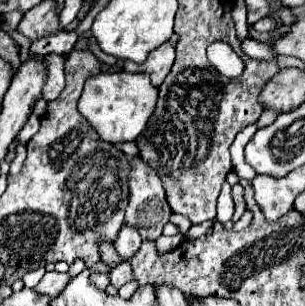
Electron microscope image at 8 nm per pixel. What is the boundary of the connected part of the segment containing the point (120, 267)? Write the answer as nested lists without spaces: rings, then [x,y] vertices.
[[[119,262],[117,266],[113,266],[113,268],[109,270],[109,276],[111,276],[111,284],[113,284],[115,288],[123,286],[125,282],[133,280],[133,272],[131,272],[131,264],[129,264],[129,262]]]

